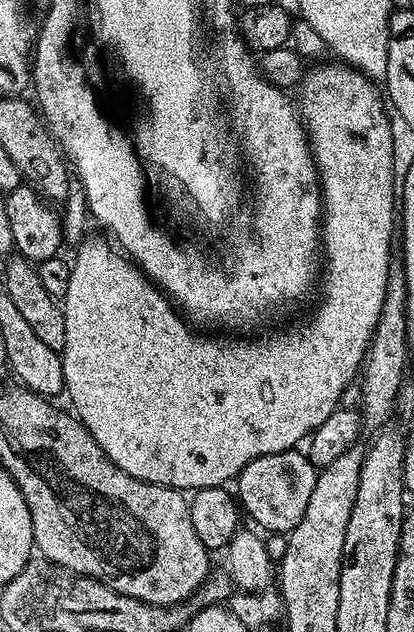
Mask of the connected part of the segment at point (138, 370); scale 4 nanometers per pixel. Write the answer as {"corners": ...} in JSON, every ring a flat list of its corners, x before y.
{"corners":[[331,60,332,62,324,62,321,66,305,69,303,79,298,87,300,93,300,102,298,98,298,113,300,120,304,124,304,131,308,134,308,144,312,147,312,158,316,162,316,170,320,173,320,193,322,195,322,258,328,261,328,270,323,271,322,278,328,281,328,306,315,307,316,315,309,320,308,326,304,326,300,330,300,334,272,334,269,338,260,338,257,342,227,342,224,338,207,338,207,333,197,333,195,329,182,317,179,309,174,305,171,298,160,289,156,283,151,282,145,274,140,271,140,267,132,261,131,258,125,256,119,249,114,248,113,243,107,237,91,238,85,237,79,245,75,247,76,259,71,259,70,265,72,271,70,272,70,288,66,288,66,296,62,299,62,309,64,311,64,319,66,320,66,344,62,351,64,360,64,388,66,391,66,398,72,401,71,409,74,411,77,418,86,429,90,432,90,436,94,436,94,440,98,440,98,444,102,448,102,452,106,452,106,456,110,460,114,460,114,464,118,464,118,468,122,468,122,472,126,472,130,476,134,476,143,482,150,484,158,484,159,486,168,486,171,490,179,490,181,492,195,492,202,488,210,488,211,486,224,486,231,483,233,480,239,478,242,468,246,468,246,464,250,464,250,460,258,460,258,456,270,456,274,452,282,452,283,450,290,450,299,447,311,435,312,431,316,429,318,424,322,424,322,420,326,420,326,416,333,414,335,410,341,405,340,393,343,392,344,386,348,386,357,377,361,371,362,363,365,360,365,353,372,340,372,335,375,332,375,326,378,324,380,309,383,306,384,293,387,290,388,266,389,261,393,257,392,251,392,225,397,225,398,222,398,177,394,170,394,156,392,155,391,142,391,124,389,122,389,111,386,109,385,99,382,97,382,90,373,79,369,78,361,70,357,70,352,65,347,64,341,60]]}

